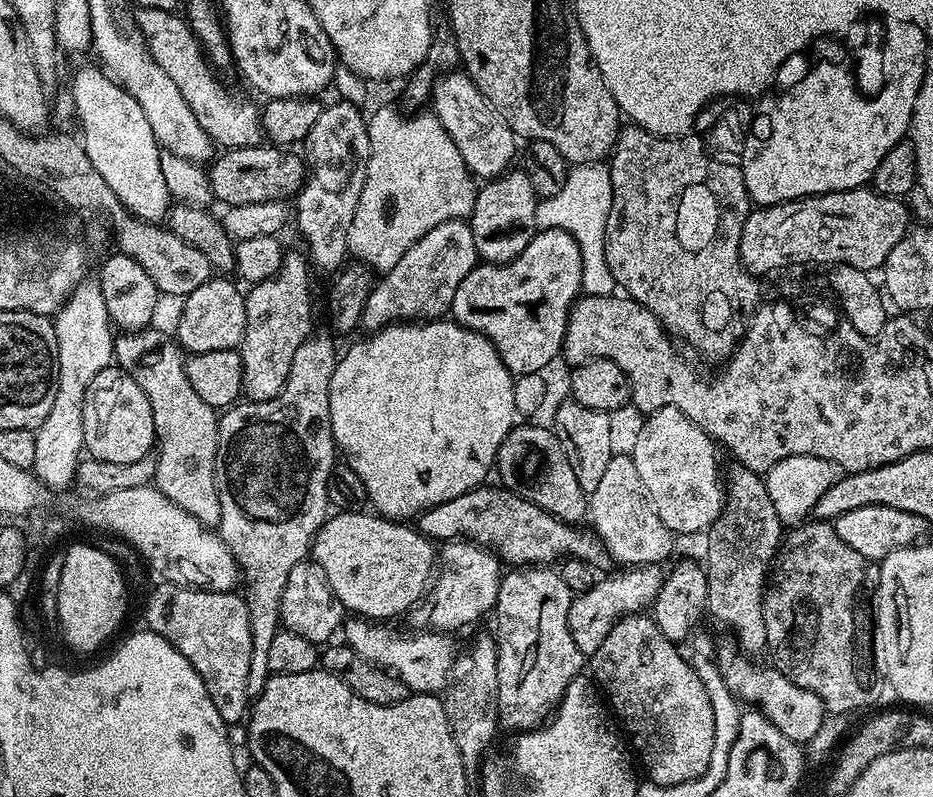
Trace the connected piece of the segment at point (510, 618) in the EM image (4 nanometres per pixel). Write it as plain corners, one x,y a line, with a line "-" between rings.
520,566
515,570
505,571
500,582
494,617
500,623
496,661
500,718
505,729
531,730
541,727
559,705
572,680
581,675
582,657
578,646
574,646
574,638
568,625
574,589
558,573
552,571
556,570
548,566

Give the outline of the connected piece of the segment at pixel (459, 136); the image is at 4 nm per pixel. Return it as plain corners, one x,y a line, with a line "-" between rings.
461,71
458,72
446,76
441,75
433,83
432,95
430,97
431,103
434,102
432,112
440,121
441,126
448,133
454,144
458,146
463,162
473,177
477,179
482,178
481,180
495,179
503,175
513,165
511,162
516,154
518,138
496,114
492,113
489,109
483,108
484,110
482,110
478,107
478,102
480,104
483,101
481,92
479,92
468,74

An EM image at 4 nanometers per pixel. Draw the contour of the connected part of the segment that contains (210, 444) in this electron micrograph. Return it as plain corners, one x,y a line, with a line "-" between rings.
141,330
125,331
114,340
114,360
125,372
129,372
142,386
146,398
152,407
152,417
158,437
158,459
156,461
155,487
159,488
166,498
170,498
186,514
190,514
198,523
205,526
216,526
220,522
220,490
216,483
216,441
218,439
218,412
211,408
202,398
198,398
198,390
190,386
190,378
186,378
184,369
185,357
175,343
172,344
160,332

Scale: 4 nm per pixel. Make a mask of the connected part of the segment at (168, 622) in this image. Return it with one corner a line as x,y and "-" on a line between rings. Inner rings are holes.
167,582
161,583
161,588
156,588
148,596
148,605
144,608
144,616
148,619
147,627
157,632
194,670
204,679
206,690
219,710
225,725
233,726
245,719
250,708
250,696
244,687
250,684
250,658
252,657
252,631
248,606
243,595
236,596
235,591
211,592
208,588
185,588

